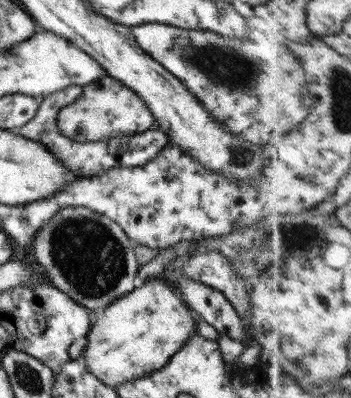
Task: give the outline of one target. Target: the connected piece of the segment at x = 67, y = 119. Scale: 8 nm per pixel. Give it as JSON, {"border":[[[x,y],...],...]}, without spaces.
{"border":[[[105,75],[84,87],[76,103],[62,108],[56,125],[60,133],[74,141],[99,141],[124,135],[134,135],[156,126],[149,108],[131,88]]]}

